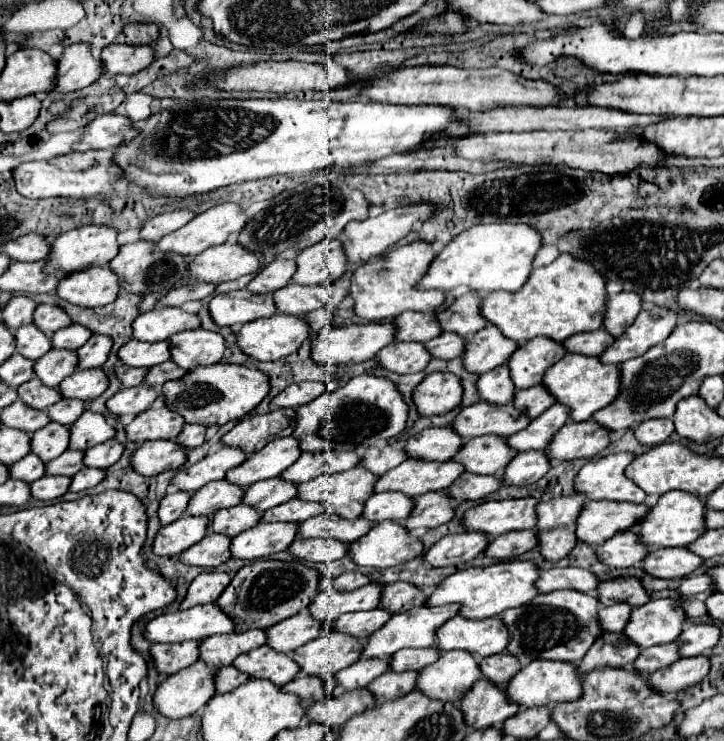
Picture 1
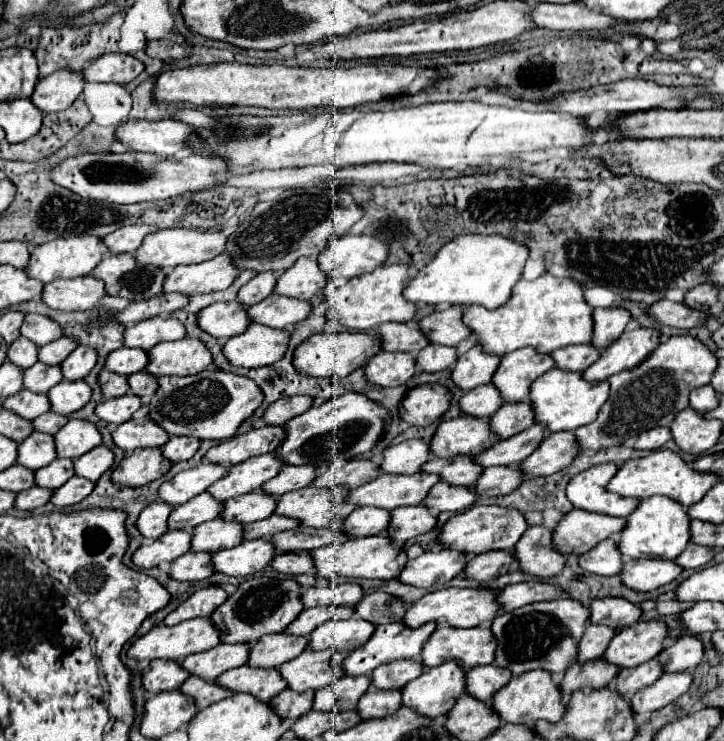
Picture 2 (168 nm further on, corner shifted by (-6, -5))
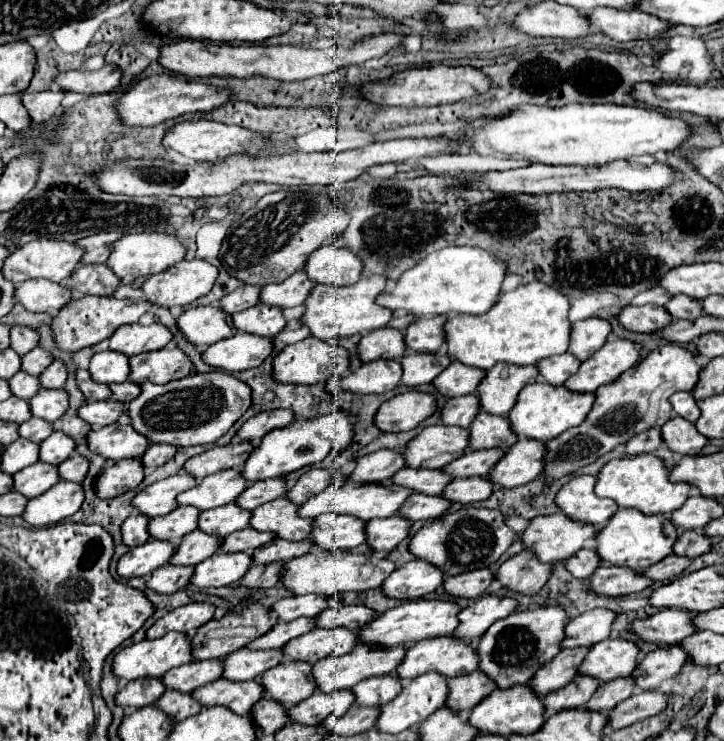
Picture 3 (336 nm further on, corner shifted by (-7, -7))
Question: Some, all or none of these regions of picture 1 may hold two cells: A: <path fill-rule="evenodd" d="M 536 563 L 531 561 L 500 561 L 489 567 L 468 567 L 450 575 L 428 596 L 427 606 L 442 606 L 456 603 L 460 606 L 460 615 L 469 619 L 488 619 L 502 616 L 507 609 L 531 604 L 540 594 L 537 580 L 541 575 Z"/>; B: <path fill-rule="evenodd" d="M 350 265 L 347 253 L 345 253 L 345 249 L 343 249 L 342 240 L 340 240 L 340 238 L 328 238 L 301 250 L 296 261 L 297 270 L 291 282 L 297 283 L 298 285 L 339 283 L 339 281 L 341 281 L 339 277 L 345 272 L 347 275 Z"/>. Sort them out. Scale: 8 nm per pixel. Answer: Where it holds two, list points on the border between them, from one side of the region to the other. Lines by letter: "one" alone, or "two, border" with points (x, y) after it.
A: one
B: one

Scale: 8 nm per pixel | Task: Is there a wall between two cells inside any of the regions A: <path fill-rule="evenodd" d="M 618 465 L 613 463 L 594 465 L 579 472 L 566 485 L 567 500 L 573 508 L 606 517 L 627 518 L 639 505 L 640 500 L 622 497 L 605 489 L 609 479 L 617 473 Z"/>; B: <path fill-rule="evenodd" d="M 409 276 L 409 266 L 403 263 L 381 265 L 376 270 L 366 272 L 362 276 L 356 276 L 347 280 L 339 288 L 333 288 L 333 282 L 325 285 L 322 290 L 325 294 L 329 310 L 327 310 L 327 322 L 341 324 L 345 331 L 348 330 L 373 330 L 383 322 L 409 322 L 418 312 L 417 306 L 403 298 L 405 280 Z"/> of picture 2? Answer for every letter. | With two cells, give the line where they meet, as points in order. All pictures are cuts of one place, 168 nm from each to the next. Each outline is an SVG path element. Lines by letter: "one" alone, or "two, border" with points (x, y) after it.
A: one
B: one

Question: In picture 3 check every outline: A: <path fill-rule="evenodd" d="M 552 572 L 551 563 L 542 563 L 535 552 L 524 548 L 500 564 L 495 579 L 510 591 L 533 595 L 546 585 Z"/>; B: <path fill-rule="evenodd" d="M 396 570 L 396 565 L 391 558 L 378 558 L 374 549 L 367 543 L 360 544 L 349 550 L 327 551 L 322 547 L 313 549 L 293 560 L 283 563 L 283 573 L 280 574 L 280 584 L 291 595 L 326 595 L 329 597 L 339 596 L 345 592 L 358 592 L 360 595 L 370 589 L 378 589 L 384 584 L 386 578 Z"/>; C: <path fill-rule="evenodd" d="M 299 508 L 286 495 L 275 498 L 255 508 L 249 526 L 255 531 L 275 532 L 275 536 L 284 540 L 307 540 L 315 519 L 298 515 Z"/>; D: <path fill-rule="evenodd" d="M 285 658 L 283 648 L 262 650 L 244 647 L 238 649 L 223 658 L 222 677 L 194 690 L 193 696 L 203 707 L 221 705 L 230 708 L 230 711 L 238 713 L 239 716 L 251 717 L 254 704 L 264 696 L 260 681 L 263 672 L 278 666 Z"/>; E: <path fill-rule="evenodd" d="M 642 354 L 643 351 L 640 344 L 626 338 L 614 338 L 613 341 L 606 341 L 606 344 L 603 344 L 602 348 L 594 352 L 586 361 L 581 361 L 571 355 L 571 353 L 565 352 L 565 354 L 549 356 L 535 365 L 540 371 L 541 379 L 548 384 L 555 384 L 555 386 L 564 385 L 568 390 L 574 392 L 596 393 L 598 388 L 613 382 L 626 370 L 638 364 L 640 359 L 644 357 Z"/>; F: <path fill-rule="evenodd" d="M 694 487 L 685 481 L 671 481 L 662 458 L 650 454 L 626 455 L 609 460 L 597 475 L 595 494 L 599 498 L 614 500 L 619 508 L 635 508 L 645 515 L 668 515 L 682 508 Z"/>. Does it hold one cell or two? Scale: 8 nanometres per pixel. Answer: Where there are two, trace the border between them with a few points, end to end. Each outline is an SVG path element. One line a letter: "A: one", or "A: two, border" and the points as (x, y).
A: one
B: one
C: one
D: two, border (222, 678), (232, 681), (259, 679)
E: two, border (582, 361), (578, 369), (562, 384)
F: one

